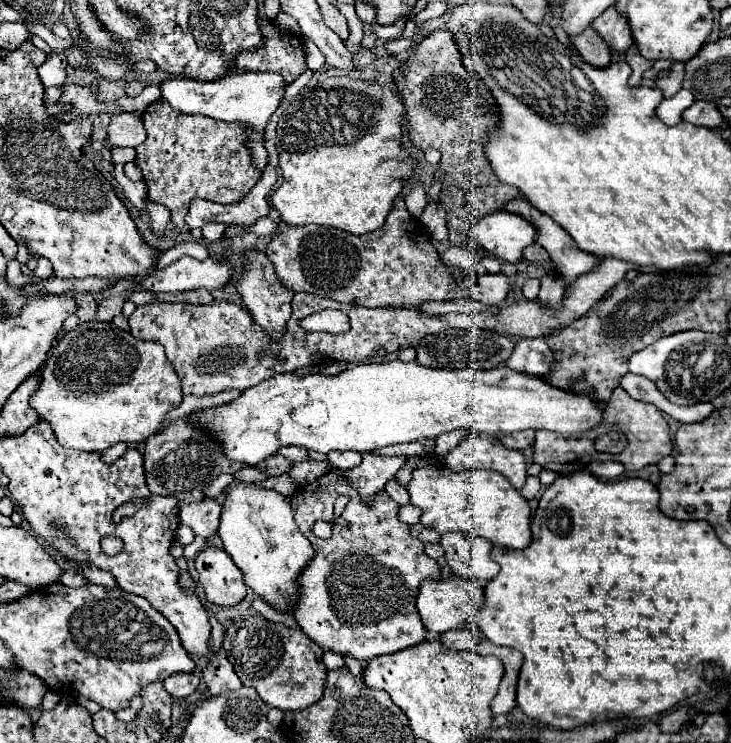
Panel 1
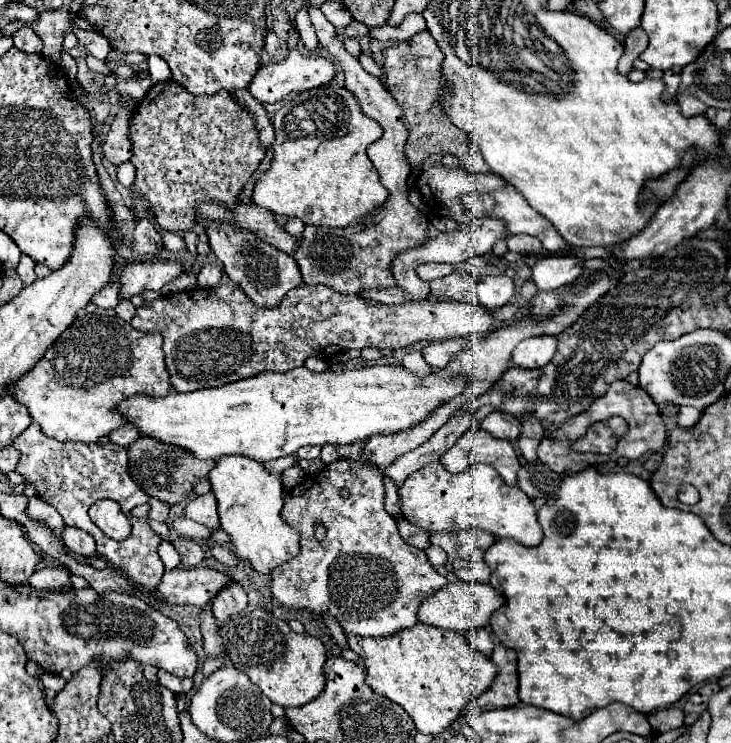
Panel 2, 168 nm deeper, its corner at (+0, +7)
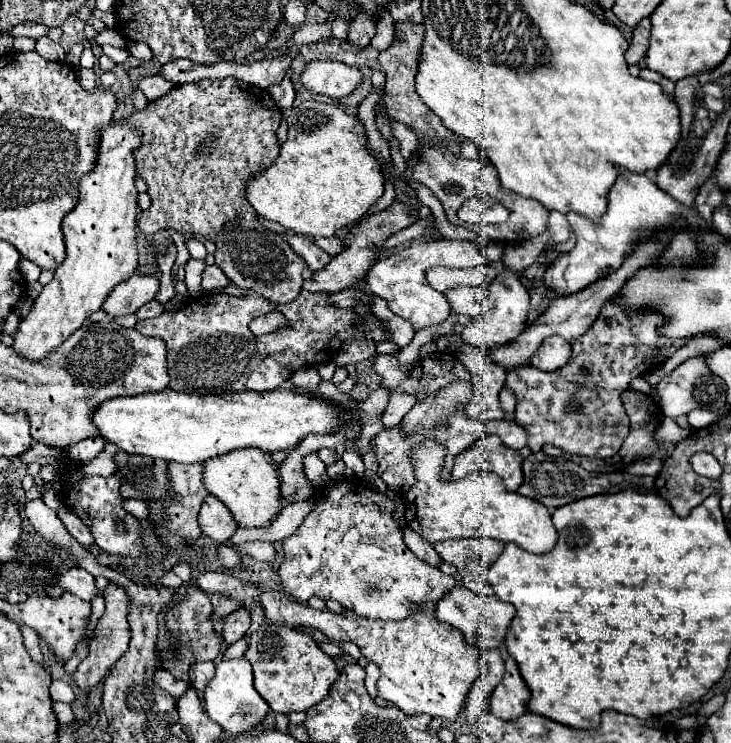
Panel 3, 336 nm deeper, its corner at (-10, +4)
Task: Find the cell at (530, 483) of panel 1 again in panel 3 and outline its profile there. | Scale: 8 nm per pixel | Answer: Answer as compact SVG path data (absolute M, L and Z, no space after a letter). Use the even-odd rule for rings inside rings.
M542 451L528 455L522 463L522 471L524 471L524 483L520 485L518 493L540 501L550 511L584 497L606 493L618 483L630 481L628 473L590 473L566 457L550 457L550 455L544 455Z

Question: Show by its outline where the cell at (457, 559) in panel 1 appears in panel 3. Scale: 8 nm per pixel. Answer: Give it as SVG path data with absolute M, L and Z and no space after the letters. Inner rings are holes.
M452 539L438 541L434 549L442 561L454 565L462 575L462 583L476 595L494 595L486 583L488 567L498 559L504 549L502 541L496 539Z

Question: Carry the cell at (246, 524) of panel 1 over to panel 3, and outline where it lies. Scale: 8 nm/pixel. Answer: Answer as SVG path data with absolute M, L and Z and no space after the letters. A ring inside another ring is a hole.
M256 447L236 449L218 455L204 463L202 483L210 495L218 497L240 523L240 527L270 527L280 511L280 481L276 467L268 461L266 453Z

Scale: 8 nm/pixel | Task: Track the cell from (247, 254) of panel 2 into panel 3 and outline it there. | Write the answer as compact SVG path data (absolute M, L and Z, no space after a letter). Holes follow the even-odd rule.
M224 77L176 85L170 93L150 101L142 111L126 119L144 133L142 147L134 157L138 157L138 175L148 183L148 195L152 199L150 209L142 211L138 217L138 229L144 235L152 235L172 227L182 235L198 233L206 239L212 239L216 243L216 265L226 273L226 277L236 287L244 291L256 291L272 303L288 303L290 299L296 299L302 281L310 279L312 275L304 259L294 253L282 235L272 235L262 227L256 211L246 199L248 179L262 171L262 167L268 167L280 153L280 143L276 137L280 117L280 107L266 89L242 83L236 77Z

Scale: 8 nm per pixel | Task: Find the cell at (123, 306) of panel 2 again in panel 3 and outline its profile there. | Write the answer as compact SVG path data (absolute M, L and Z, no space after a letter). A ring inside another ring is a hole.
M156 299L146 303L142 309L138 309L138 319L150 319L150 317L156 317L156 315L162 315L164 313L164 305L160 305Z

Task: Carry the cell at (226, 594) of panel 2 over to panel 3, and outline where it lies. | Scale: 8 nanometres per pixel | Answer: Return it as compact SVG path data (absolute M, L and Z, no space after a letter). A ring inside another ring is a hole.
M240 607L238 611L234 611L234 613L230 613L228 617L224 617L222 641L224 641L226 645L236 643L238 639L242 639L242 637L246 635L248 627L250 627L250 613L248 613L244 607Z

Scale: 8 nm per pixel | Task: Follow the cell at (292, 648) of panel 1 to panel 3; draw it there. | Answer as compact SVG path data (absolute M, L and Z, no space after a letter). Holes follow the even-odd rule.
M262 625L258 631L248 633L248 641L250 641L250 647L246 651L246 659L252 663L252 669L254 669L254 687L274 713L308 711L312 705L320 703L328 695L330 685L338 679L338 669L334 659L328 657L308 633L302 633L290 627Z

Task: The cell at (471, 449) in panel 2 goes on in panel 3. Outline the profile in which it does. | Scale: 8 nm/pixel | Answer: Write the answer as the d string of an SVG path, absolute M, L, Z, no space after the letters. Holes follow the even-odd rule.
M482 437L474 441L470 449L460 453L452 467L452 479L464 479L474 471L494 471L502 477L508 491L516 491L522 485L522 455L516 449L506 447L498 437Z

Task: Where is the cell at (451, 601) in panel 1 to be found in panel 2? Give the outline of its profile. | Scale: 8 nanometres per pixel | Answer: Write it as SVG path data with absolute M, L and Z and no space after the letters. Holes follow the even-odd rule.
M450 582L440 588L436 594L428 596L418 608L418 620L428 626L446 628L446 630L472 630L488 624L488 618L494 610L504 604L504 596L496 592L490 584L474 584L474 582Z

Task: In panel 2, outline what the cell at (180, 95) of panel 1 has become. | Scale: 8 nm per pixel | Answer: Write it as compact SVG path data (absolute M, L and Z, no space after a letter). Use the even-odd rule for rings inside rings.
M296 48L288 52L288 58L280 64L264 64L256 70L248 90L260 104L274 104L288 96L288 92L304 92L328 84L334 78L334 62L322 56L302 56Z

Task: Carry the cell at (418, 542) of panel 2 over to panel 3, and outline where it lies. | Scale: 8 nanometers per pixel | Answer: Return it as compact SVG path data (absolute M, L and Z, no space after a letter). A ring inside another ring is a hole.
M408 527L404 529L404 543L420 561L424 561L432 567L438 567L442 563L440 555L434 551L434 547L430 543L426 543L420 535L414 535L414 531L410 531Z

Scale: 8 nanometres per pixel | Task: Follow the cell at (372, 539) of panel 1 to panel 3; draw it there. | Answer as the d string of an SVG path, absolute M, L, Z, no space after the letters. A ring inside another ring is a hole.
M346 477L324 491L318 499L316 509L302 521L298 531L284 539L284 561L280 565L280 579L284 593L302 603L310 597L334 599L344 609L354 611L360 617L370 619L406 619L412 609L420 603L434 601L438 603L450 587L454 587L454 577L444 575L440 569L422 563L402 541L402 531L392 519L392 501L372 491L364 481L356 477Z

